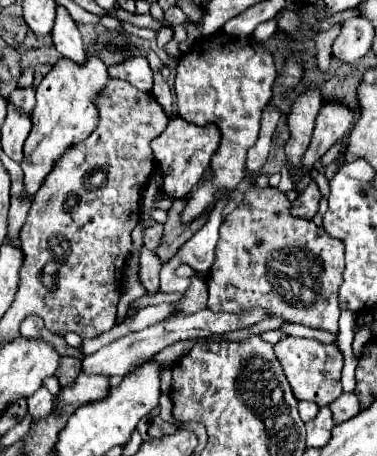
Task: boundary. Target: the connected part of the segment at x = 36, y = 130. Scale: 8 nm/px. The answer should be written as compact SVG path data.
M89 55L83 65L77 65L69 59L61 59L37 87L37 105L31 113L33 129L25 141L25 157L21 163L25 173L25 195L29 199L33 199L33 195L49 175L55 161L65 153L65 149L69 149L75 143L81 143L97 127L97 107L93 105L93 99L105 87L107 81L109 73L105 63L99 57Z

